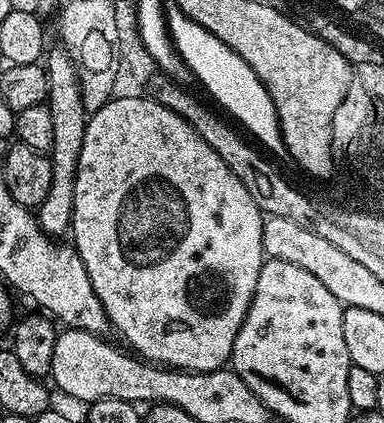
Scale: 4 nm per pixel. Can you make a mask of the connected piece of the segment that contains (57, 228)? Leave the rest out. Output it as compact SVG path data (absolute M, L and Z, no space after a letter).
M65 51L47 52L44 57L46 74L48 75L48 87L50 88L50 96L48 104L52 111L52 149L48 156L54 163L54 174L52 175L52 187L48 191L48 195L44 199L44 203L38 206L36 216L38 224L42 226L45 233L51 235L59 235L71 228L74 219L74 192L76 191L76 175L78 174L78 164L80 163L80 147L84 147L84 131L86 130L86 122L88 120L88 111L84 107L84 99L80 91L80 83L78 82L78 69L74 66L74 61L69 53Z

